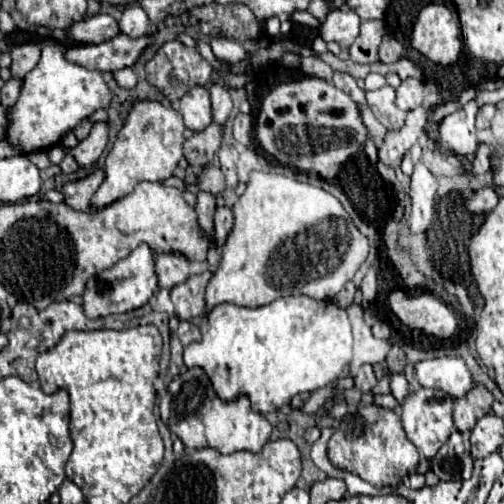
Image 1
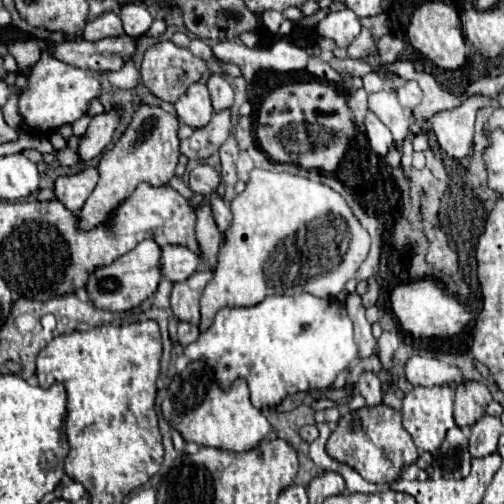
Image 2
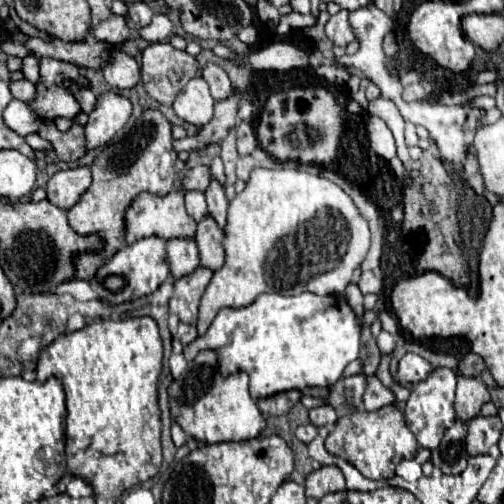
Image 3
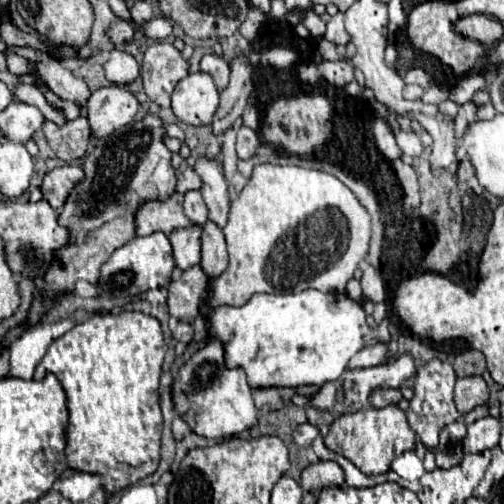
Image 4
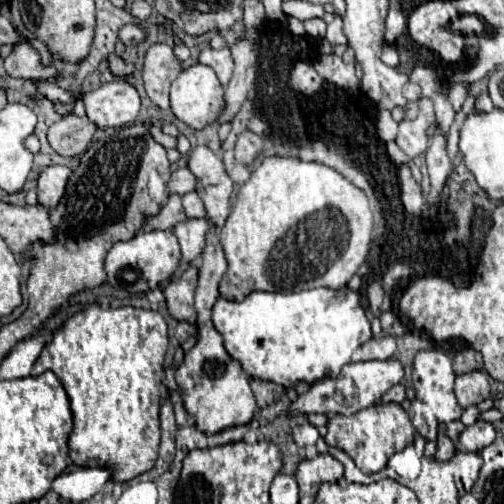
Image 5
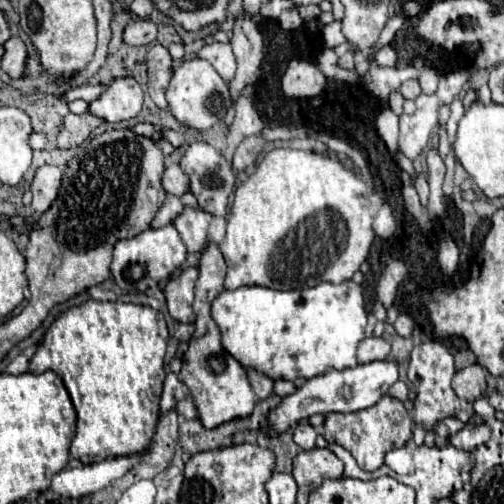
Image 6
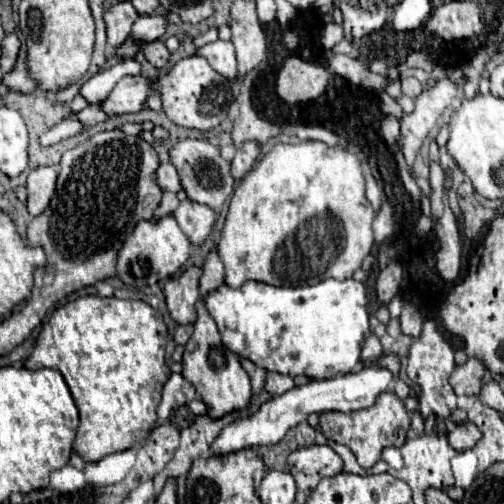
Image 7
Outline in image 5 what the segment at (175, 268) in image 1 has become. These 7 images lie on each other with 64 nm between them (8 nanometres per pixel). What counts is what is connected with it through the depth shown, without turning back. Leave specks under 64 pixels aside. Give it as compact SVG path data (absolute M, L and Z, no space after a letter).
M186 218L184 222L174 226L174 234L178 236L182 248L182 262L196 262L204 250L206 232L210 230L208 218Z

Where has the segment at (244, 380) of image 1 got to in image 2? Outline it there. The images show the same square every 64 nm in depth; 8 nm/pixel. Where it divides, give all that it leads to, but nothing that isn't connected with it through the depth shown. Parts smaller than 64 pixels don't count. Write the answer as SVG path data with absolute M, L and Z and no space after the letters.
M312 294L300 296L266 296L260 304L248 308L222 308L218 310L212 326L198 336L196 342L184 348L184 354L194 360L204 360L216 372L222 388L228 388L236 378L246 378L250 386L250 400L256 408L270 408L280 404L286 396L306 390L322 390L332 386L336 376L348 368L356 356L354 326L340 300L320 300Z

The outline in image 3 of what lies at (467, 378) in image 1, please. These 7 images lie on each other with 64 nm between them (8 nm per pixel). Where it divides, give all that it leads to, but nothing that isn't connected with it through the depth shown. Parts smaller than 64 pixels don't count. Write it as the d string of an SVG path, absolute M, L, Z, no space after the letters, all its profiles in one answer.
M408 352L408 354L404 354L404 356L400 358L394 380L396 380L398 384L406 384L406 382L416 384L416 382L420 382L420 380L426 380L432 370L434 370L432 364L428 364L428 362L426 362L424 358L420 358L418 354Z

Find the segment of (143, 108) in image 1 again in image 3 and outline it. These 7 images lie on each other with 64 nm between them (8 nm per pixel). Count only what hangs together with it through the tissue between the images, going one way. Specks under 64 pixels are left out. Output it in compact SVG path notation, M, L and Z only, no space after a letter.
M146 110L138 118L136 126L128 132L128 136L114 144L112 150L98 152L98 156L90 164L92 184L66 214L76 234L96 234L100 240L104 240L104 246L98 252L78 252L76 256L72 256L76 280L92 280L96 270L124 246L124 214L138 194L150 192L156 196L166 196L174 190L176 158L178 156L172 148L172 124L158 110Z

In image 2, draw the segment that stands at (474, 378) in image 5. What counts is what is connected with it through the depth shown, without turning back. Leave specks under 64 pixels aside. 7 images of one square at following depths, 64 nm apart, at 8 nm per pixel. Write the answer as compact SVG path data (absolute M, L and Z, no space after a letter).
M466 380L466 384L460 384L460 388L456 388L458 424L460 426L472 424L474 418L478 416L478 412L480 412L480 416L484 414L484 408L488 402L490 402L490 390L482 382Z

